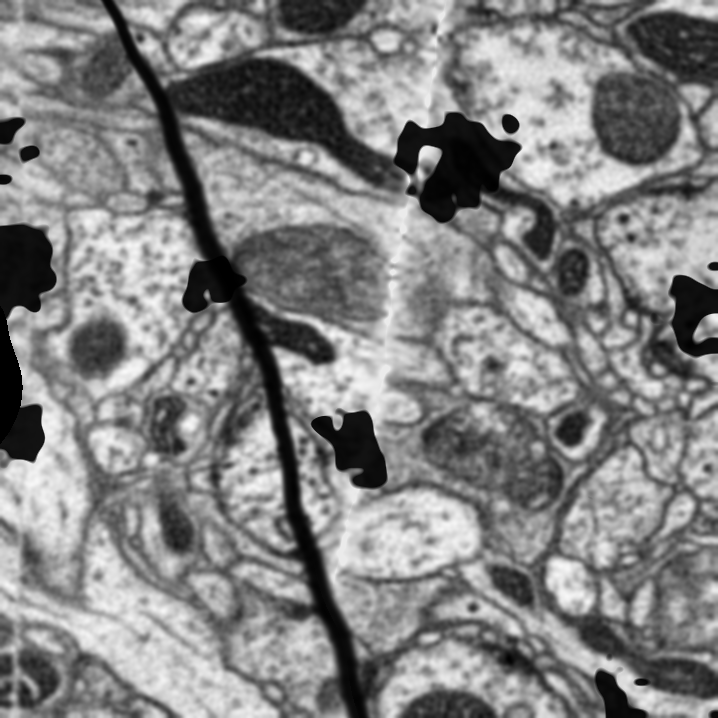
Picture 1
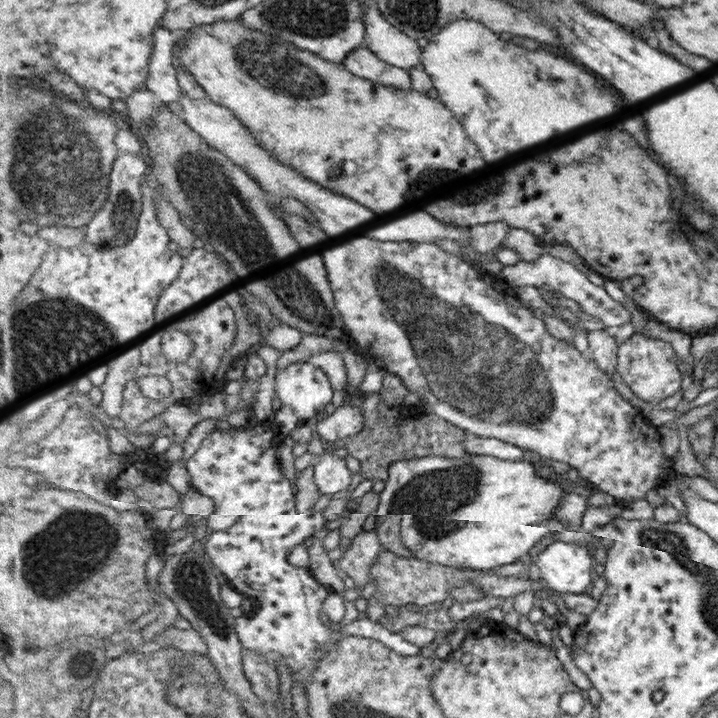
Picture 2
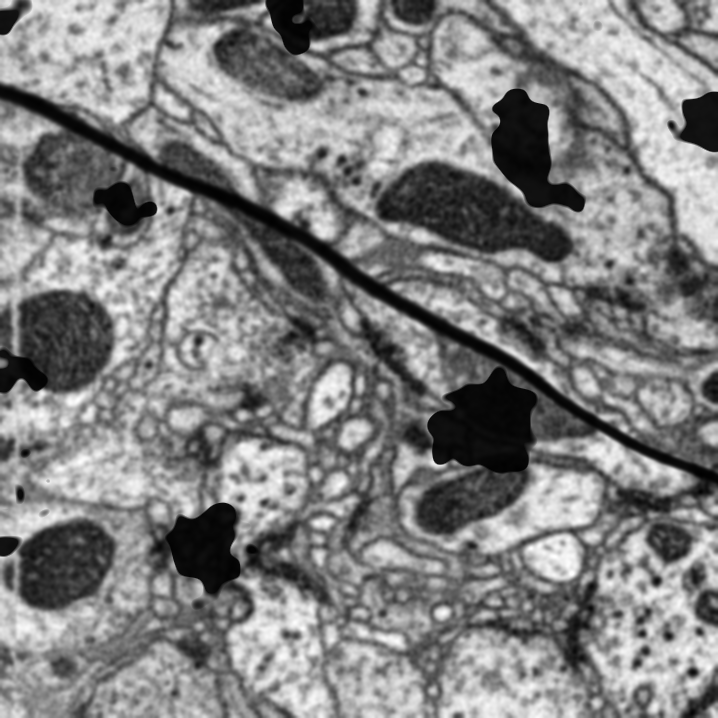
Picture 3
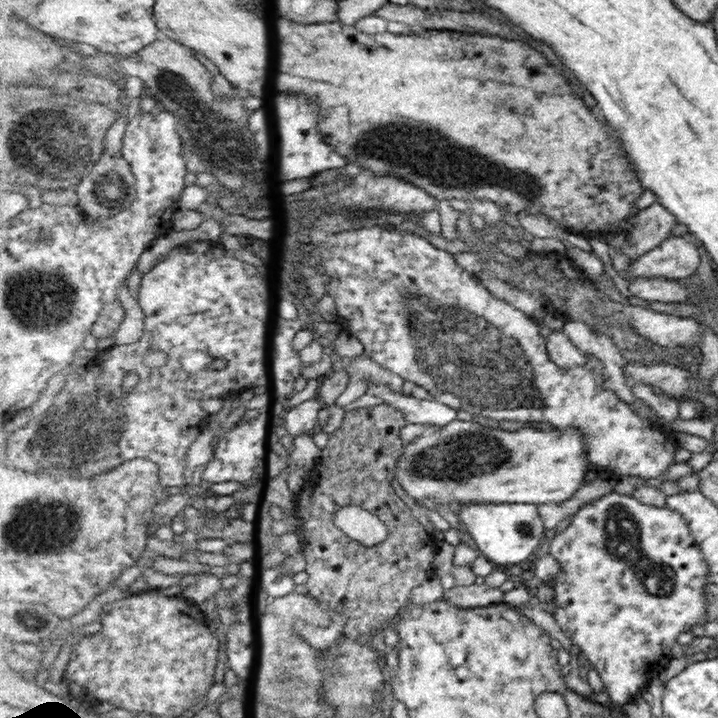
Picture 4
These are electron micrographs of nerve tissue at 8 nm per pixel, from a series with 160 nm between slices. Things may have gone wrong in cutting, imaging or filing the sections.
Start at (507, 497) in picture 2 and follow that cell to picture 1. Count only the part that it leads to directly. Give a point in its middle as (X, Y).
(411, 534)

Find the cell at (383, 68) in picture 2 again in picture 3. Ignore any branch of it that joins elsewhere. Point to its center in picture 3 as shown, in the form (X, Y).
(361, 60)

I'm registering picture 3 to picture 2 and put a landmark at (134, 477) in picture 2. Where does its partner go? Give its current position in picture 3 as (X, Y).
(158, 482)

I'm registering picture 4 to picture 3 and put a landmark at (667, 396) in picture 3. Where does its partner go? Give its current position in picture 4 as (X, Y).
(644, 344)

